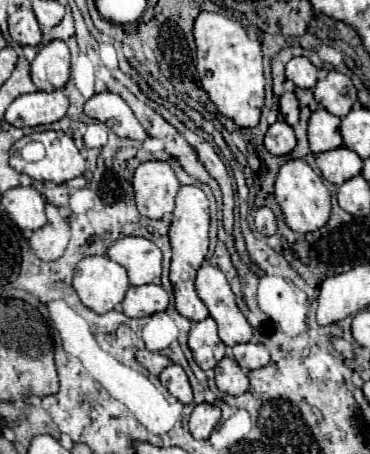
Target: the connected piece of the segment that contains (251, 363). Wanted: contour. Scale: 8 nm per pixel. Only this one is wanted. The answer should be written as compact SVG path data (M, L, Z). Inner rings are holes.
M254 342L236 344L232 348L232 354L234 360L240 364L240 368L244 370L258 370L270 362L270 352L264 344L254 344Z

